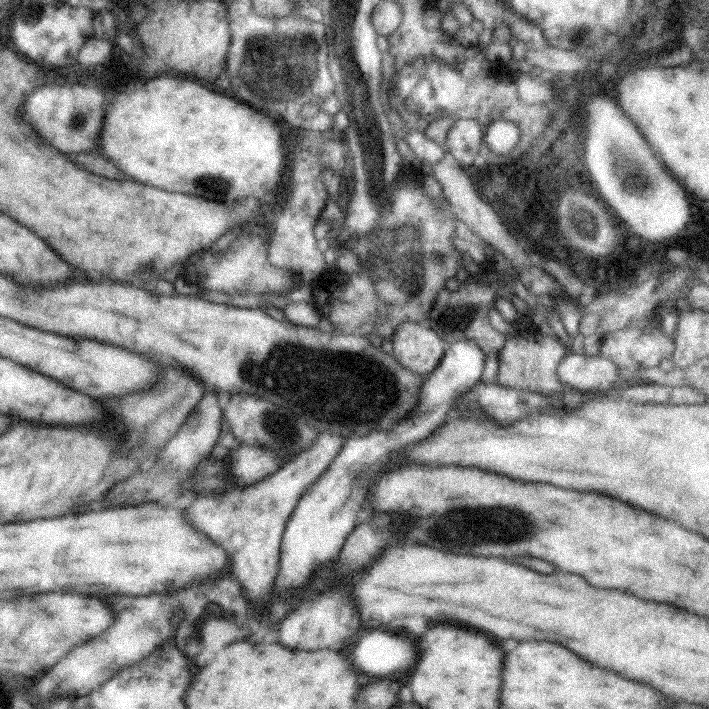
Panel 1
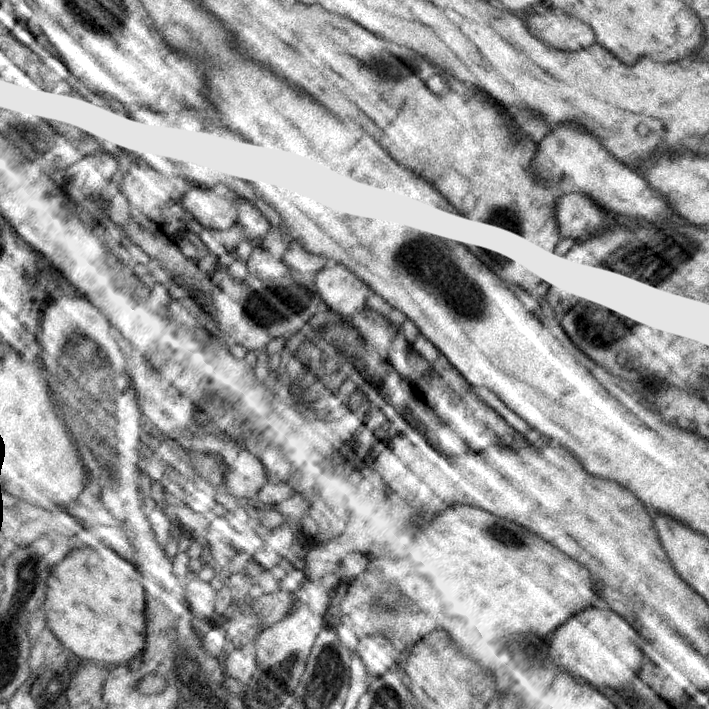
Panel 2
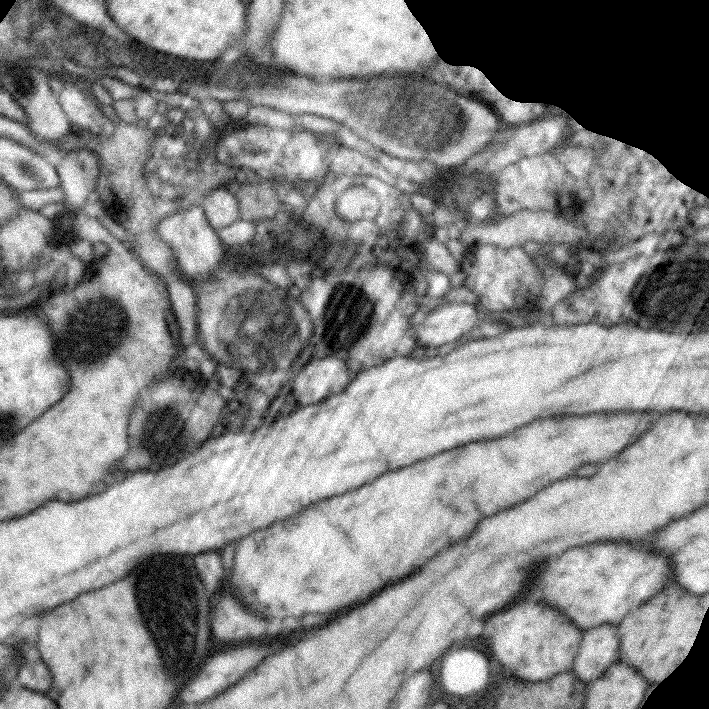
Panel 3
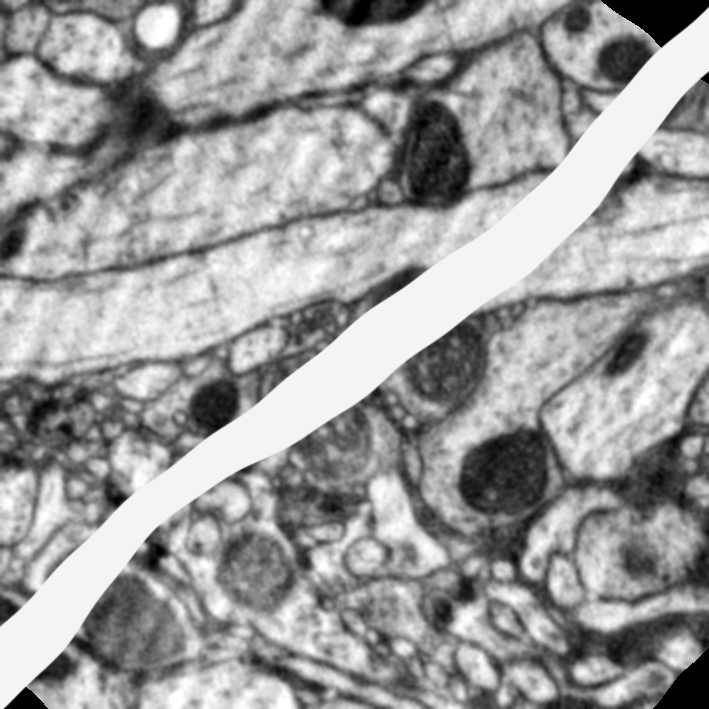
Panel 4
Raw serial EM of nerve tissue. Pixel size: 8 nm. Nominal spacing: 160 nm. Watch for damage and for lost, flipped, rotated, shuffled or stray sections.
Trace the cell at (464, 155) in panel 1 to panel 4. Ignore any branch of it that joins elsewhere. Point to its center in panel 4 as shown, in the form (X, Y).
(366, 555)

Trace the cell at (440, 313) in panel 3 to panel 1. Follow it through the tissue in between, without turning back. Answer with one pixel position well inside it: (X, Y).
(587, 373)

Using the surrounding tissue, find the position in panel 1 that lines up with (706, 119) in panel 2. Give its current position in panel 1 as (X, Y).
(134, 615)

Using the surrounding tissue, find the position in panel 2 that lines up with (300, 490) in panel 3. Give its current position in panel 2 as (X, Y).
(452, 251)

